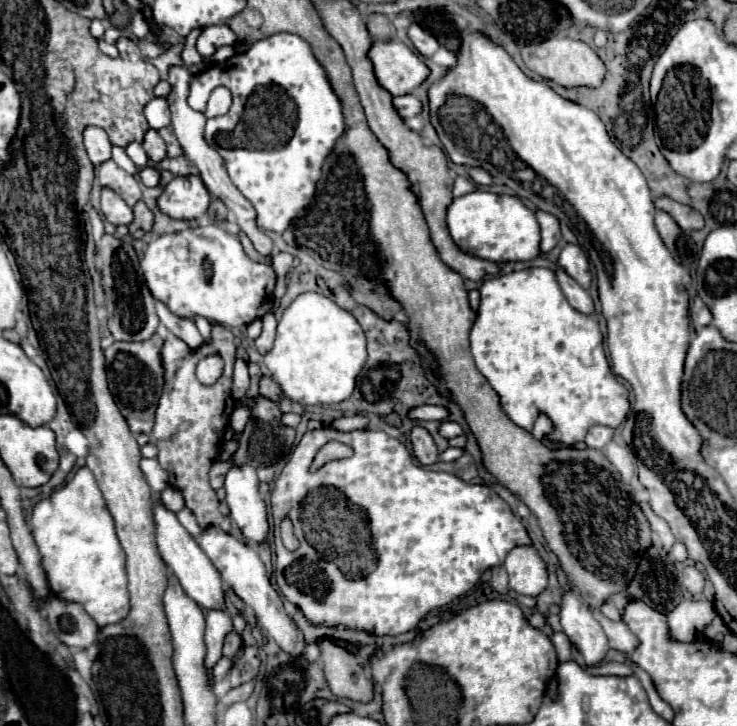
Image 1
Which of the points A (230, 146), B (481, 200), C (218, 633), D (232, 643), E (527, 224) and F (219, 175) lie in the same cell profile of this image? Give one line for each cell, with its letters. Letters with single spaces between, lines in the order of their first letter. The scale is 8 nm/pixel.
A
B E
C
D
F

